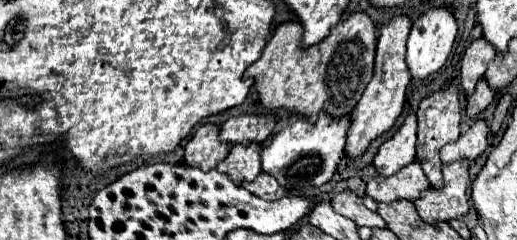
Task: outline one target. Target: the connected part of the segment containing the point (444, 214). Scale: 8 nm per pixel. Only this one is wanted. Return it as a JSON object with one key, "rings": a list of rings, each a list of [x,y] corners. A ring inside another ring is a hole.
{"rings":[[[446,164],[442,168],[442,176],[444,176],[444,188],[442,190],[434,190],[428,188],[424,190],[424,196],[420,200],[416,200],[416,210],[420,214],[420,218],[428,224],[436,224],[436,222],[450,222],[454,218],[462,218],[468,212],[468,164]]]}

